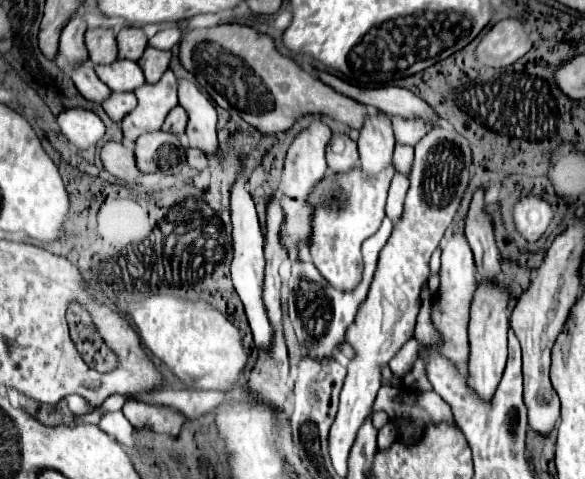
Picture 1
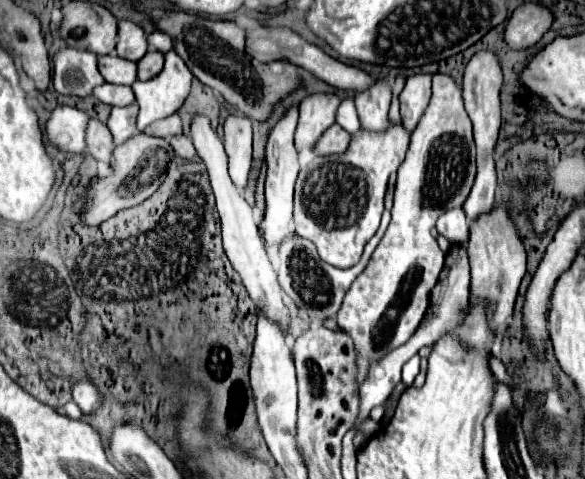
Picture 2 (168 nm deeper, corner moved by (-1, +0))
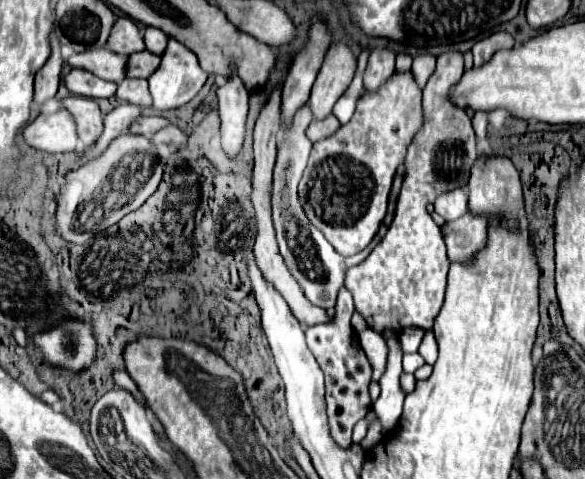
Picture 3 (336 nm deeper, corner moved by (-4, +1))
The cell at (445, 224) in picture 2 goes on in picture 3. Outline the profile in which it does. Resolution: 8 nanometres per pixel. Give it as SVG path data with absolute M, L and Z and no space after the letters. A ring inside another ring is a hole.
M463 186L457 190L449 190L449 194L441 194L441 198L437 198L435 202L435 212L441 214L445 220L463 216L467 208L467 190L463 190Z

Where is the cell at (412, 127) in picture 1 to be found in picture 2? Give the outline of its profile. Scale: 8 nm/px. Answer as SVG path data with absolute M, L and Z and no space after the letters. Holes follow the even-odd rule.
M412 75L400 93L400 115L408 133L414 131L430 103L430 79L432 75Z

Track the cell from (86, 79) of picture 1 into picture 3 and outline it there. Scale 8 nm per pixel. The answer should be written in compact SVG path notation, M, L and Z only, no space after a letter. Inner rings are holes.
M125 78L117 88L117 98L137 104L137 106L151 106L151 94L147 88L147 80L129 80Z

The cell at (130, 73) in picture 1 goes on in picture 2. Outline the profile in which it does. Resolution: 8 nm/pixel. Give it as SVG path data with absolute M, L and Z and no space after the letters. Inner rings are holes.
M118 55L98 57L98 69L100 69L100 75L104 77L104 81L112 83L112 85L132 85L138 79L136 63L126 61Z

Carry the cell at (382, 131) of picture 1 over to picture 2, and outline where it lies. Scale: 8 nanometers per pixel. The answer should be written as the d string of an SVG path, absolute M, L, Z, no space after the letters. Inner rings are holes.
M378 79L376 85L372 85L368 91L362 91L356 95L356 111L358 119L364 131L386 131L390 127L388 121L388 107L390 107L390 87L386 79Z

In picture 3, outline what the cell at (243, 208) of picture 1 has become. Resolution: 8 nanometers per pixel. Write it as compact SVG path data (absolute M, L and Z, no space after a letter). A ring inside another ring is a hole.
M231 74L223 86L217 88L219 114L221 114L221 144L229 158L241 152L247 120L249 90L243 86L237 74Z

